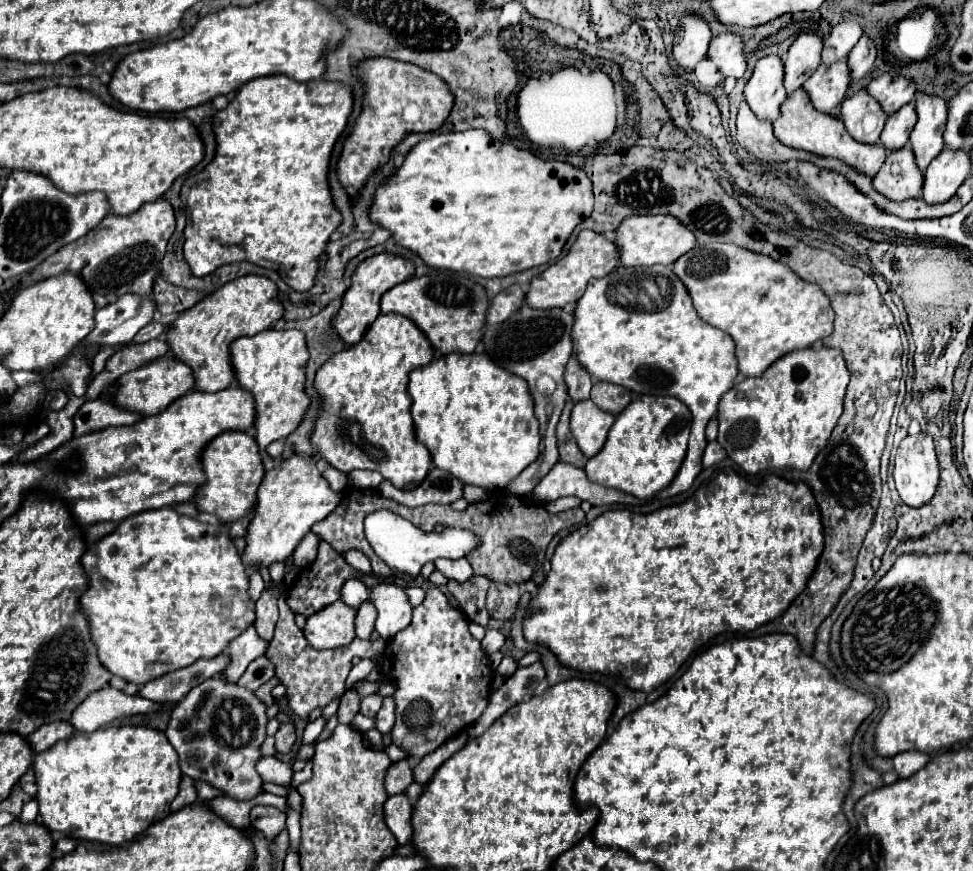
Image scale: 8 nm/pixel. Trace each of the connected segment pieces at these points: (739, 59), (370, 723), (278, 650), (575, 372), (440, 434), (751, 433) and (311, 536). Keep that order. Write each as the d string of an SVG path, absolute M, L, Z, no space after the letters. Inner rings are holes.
M723 33L723 35L715 37L709 45L707 59L711 59L725 77L741 79L745 75L743 41L739 35Z
M355 715L351 721L351 727L355 727L357 731L367 731L367 729L375 729L374 718L363 717L363 715Z
M285 591L281 593L277 605L279 605L279 621L275 627L275 637L271 639L271 643L265 651L265 657L275 667L275 679L287 689L285 697L287 697L289 709L293 711L293 717L309 717L309 713L313 709L323 709L333 699L339 699L345 693L345 679L351 671L351 659L361 653L367 653L367 657L379 657L387 645L387 641L383 641L383 639L363 641L363 639L355 637L345 647L315 651L309 647L301 629L295 625L293 611L287 607L287 593Z
M571 357L565 367L565 385L569 389L569 399L573 403L589 399L589 391L593 387L593 381L587 375L587 371L583 371L583 367L579 367L579 363L575 363L575 357Z
M451 353L451 355L443 355L443 357L437 357L433 359L429 365L423 365L423 367L417 367L409 373L409 385L407 385L407 391L411 395L411 417L413 417L413 423L415 423L415 437L419 443L423 443L429 453L431 453L431 461L435 467L443 469L443 471L451 471L451 475L455 475L459 481L463 481L465 485L475 485L475 487L483 487L483 489L505 489L527 465L531 465L537 455L539 455L539 423L533 415L533 399L527 391L527 381L497 367L485 353L469 353L469 355L463 355L463 353Z
M809 347L787 353L777 359L761 377L745 377L723 395L717 409L717 443L727 451L729 459L733 459L749 475L759 475L769 469L807 471L813 465L817 453L827 445L831 431L841 417L847 383L849 371L839 349Z
M307 533L301 545L293 553L293 563L299 567L307 567L307 563L311 563L317 555L317 545L319 545L319 537L315 533Z

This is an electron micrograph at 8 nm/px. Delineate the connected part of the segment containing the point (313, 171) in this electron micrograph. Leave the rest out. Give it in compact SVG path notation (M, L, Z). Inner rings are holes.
M271 75L271 79L255 79L247 85L243 85L235 93L235 97L229 101L229 105L215 113L215 117L213 117L213 133L215 133L215 141L217 141L215 157L203 171L199 171L197 175L187 177L183 181L183 187L181 187L181 201L183 201L183 205L189 213L187 215L187 225L185 225L185 231L183 231L183 237L185 237L183 255L185 255L185 261L189 263L191 271L197 277L205 277L221 265L249 261L249 263L255 263L259 267L277 271L281 275L281 279L293 291L301 293L301 291L307 291L313 285L313 279L319 271L317 257L323 253L323 249L327 245L327 239L341 223L341 215L339 215L339 211L335 209L335 205L331 201L331 193L329 193L329 185L327 185L327 167L329 167L331 149L333 149L337 137L345 129L351 107L353 107L353 95L351 95L351 87L345 85L345 83L333 83L333 81L325 81L325 79L317 79L317 81L311 81L311 83L291 83L291 79L283 79L281 75Z

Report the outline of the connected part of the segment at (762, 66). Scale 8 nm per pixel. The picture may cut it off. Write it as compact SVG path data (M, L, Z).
M769 55L757 61L751 79L745 85L745 101L761 121L775 121L781 115L781 105L787 99L783 89L783 63Z

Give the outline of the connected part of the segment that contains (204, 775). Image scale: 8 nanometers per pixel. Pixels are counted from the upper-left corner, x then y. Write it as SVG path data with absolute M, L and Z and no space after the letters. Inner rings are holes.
M211 677L189 691L185 699L181 699L175 709L171 711L171 721L167 739L179 753L181 771L193 779L203 779L223 795L233 797L237 801L251 801L261 789L261 777L255 771L255 763L261 757L259 745L265 739L265 703L261 703L251 691L245 687L237 687L233 683L225 683L221 677Z

